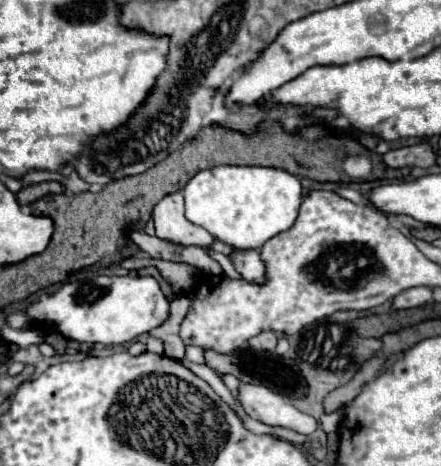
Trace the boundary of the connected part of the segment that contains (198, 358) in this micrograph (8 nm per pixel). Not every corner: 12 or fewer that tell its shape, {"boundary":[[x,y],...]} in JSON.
{"boundary":[[189,345],[185,357],[193,363],[205,361],[205,347]]}

